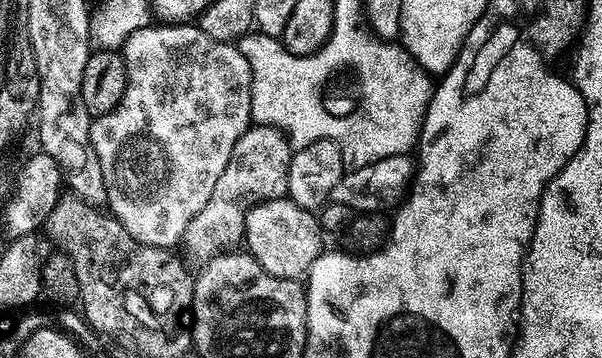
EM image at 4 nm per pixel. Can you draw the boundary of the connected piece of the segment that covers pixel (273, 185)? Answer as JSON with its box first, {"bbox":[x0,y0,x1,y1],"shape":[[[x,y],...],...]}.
{"bbox":[182,125,293,261],"shape":[[[252,125],[248,130],[238,137],[234,145],[234,153],[222,169],[222,177],[218,177],[218,182],[214,184],[214,193],[210,193],[210,201],[202,208],[202,213],[190,221],[186,229],[182,243],[188,246],[188,251],[192,255],[197,255],[200,261],[207,261],[213,255],[219,255],[229,249],[235,248],[244,238],[244,214],[253,203],[261,202],[265,199],[282,199],[288,193],[288,170],[292,160],[293,146],[288,142],[288,136],[278,127],[265,125]]]}

